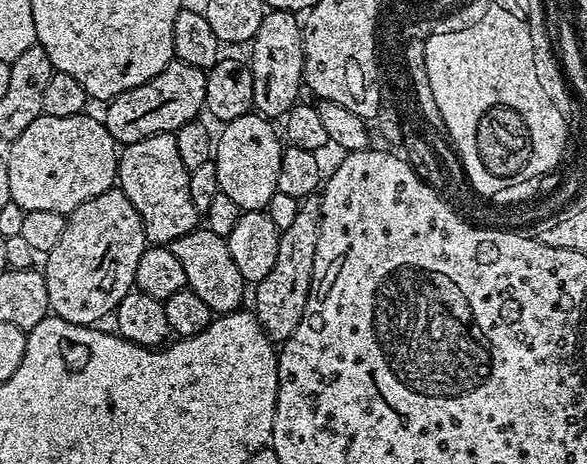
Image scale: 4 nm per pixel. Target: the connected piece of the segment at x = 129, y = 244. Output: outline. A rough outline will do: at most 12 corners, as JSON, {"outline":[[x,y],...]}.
{"outline":[[121,189],[67,215],[50,311],[100,323],[134,289],[143,220]]}

